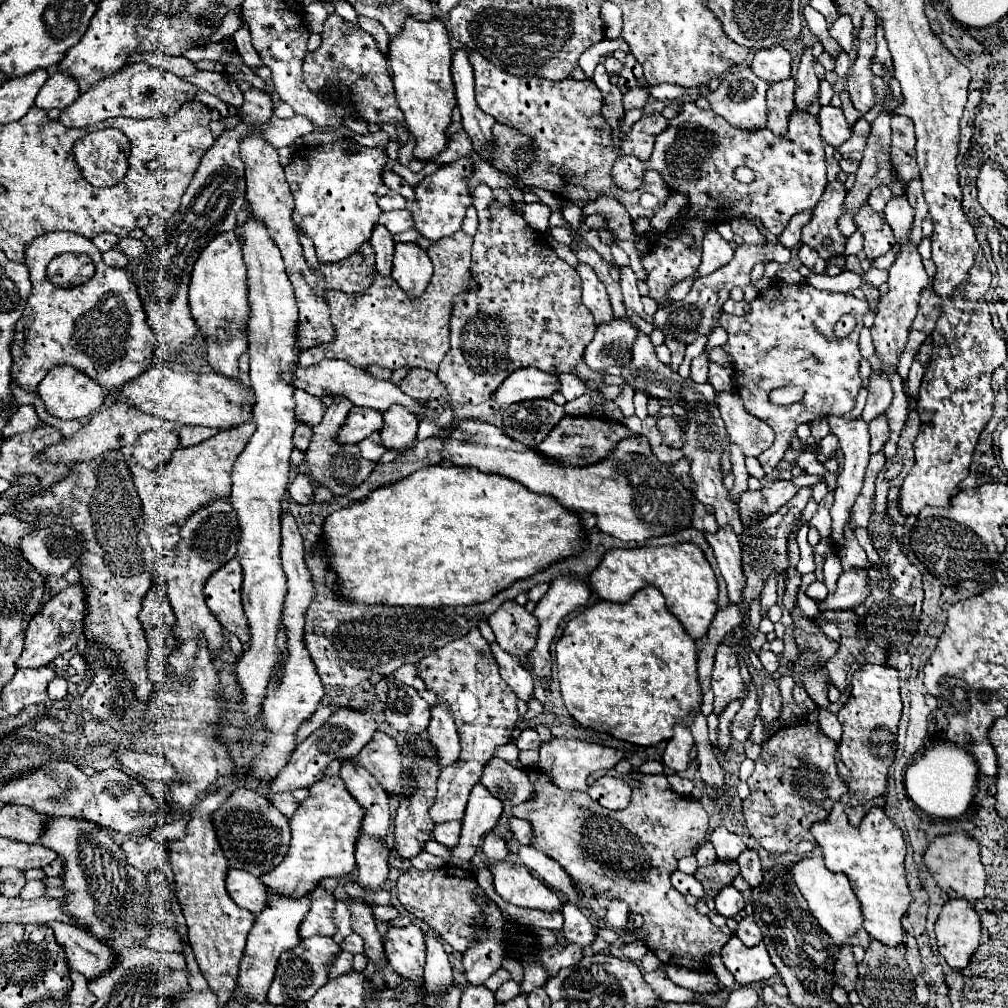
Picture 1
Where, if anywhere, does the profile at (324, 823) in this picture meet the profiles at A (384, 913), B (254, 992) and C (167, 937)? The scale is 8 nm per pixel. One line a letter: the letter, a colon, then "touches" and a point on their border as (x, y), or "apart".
A: apart
B: touches (290, 895)
C: apart

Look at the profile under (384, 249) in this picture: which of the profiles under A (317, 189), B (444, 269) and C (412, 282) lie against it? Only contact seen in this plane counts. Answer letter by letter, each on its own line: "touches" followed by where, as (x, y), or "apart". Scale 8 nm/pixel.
A: touches (371, 232)
B: touches (382, 274)
C: touches (392, 259)

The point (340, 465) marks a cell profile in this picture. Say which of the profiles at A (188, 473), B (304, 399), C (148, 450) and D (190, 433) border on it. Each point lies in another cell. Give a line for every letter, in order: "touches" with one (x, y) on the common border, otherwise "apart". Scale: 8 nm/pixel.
A: apart
B: touches (322, 417)
C: apart
D: apart

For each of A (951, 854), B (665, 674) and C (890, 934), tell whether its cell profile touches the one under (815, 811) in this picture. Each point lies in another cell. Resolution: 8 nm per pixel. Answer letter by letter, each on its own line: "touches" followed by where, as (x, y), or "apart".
A: apart
B: apart
C: touches (821, 820)

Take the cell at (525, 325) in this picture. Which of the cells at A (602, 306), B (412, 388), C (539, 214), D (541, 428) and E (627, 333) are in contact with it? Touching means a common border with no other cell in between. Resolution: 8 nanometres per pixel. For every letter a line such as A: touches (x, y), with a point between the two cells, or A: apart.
A: touches (582, 299)
B: touches (442, 385)
C: touches (530, 225)
D: apart
E: touches (589, 342)

